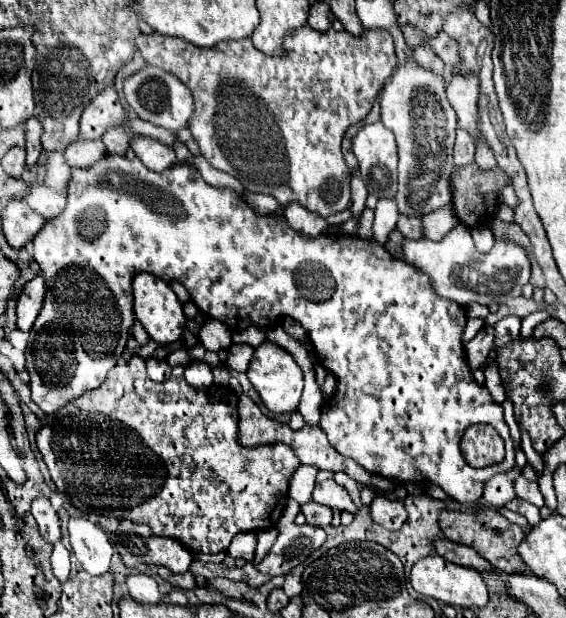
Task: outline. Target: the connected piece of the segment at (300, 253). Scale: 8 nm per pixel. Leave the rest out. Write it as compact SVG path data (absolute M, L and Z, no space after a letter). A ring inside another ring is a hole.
M109 155L109 157L101 157L101 161L97 165L93 165L93 169L73 169L69 185L67 185L67 205L65 205L63 213L57 215L53 221L47 221L45 229L41 229L41 233L37 233L37 237L33 237L33 243L35 243L33 259L41 267L47 291L45 291L45 301L43 301L41 313L39 313L37 321L33 323L33 329L29 335L53 335L55 339L29 339L29 345L25 349L25 357L27 357L27 371L31 377L31 383L29 383L31 397L47 415L57 413L71 399L83 395L85 391L97 389L103 383L107 371L117 365L117 359L125 351L129 329L135 323L133 287L131 287L133 273L143 271L143 273L153 273L153 275L165 279L167 283L179 281L181 285L185 285L191 293L193 303L199 307L199 311L211 319L219 319L221 323L225 323L229 327L229 331L243 331L251 325L261 327L261 329L273 327L275 321L279 321L281 317L293 317L295 321L299 321L305 327L305 331L309 333L317 361L327 371L331 371L337 379L337 391L329 399L325 399L319 425L321 425L323 433L327 435L329 443L343 457L351 457L361 467L365 467L369 473L383 475L387 479L397 479L401 483L415 483L421 487L425 487L427 483L435 483L455 501L459 501L463 505L477 505L477 499L481 497L481 491L483 491L483 483L497 473L511 471L515 465L515 447L513 447L513 439L509 435L509 427L503 419L503 409L501 409L501 405L493 403L487 387L479 387L475 383L473 373L469 371L469 367L465 363L465 351L461 345L461 333L463 333L465 323L467 323L465 309L459 303L443 299L441 295L437 295L427 273L421 273L419 269L413 269L409 263L395 259L383 245L379 245L371 239L361 239L355 235L341 235L341 233L323 233L317 237L307 237L303 233L293 231L287 225L287 219L283 215L259 215L245 203L245 199L239 193L233 193L233 189L217 189L217 187L205 183L201 173L197 173L197 169L189 163L177 163L169 169L165 169L163 173L155 173L155 171L145 169L145 165L137 157L127 159L127 157ZM475 423L487 423L491 427L497 427L497 433L505 441L505 459L501 463L489 465L483 469L473 469L465 463L461 449L459 449L459 439L461 439L463 431Z

